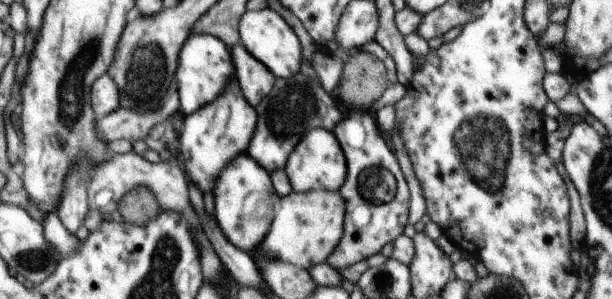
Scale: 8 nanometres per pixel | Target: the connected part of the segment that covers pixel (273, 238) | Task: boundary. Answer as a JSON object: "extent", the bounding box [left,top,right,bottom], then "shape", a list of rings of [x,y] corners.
{"extent":[259,192,345,271],"shape":[[[292,192],[278,199],[274,211],[274,223],[259,247],[268,260],[278,259],[310,271],[328,259],[343,236],[345,203],[338,192]]]}

